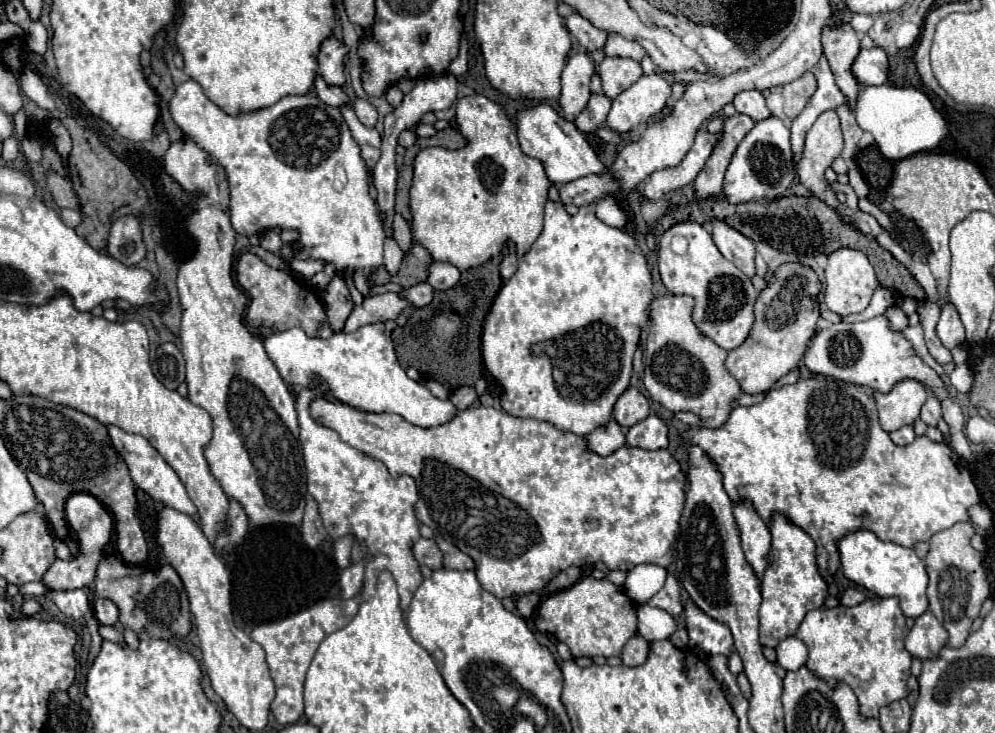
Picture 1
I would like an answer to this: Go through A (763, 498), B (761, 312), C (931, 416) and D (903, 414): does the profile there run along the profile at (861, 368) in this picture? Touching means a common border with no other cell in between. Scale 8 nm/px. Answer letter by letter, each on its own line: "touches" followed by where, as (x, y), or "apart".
A: touches (836, 379)
B: touches (806, 350)
C: touches (939, 400)
D: touches (899, 381)

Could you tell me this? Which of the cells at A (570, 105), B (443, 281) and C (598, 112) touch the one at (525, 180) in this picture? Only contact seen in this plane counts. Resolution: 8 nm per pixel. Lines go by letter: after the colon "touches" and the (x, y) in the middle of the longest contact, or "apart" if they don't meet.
A: apart
B: touches (449, 263)
C: apart

